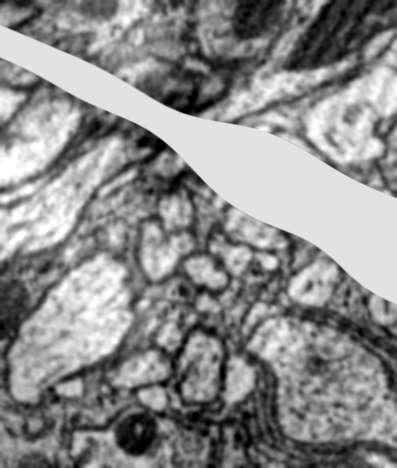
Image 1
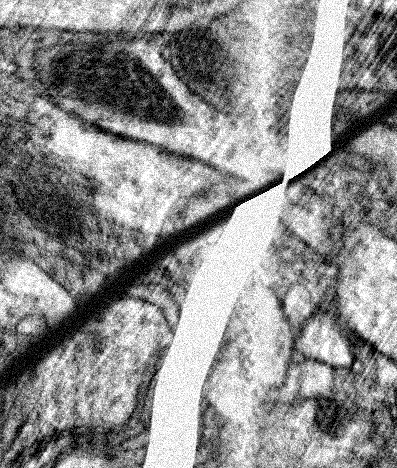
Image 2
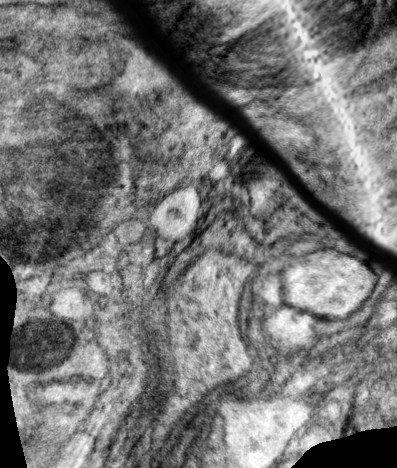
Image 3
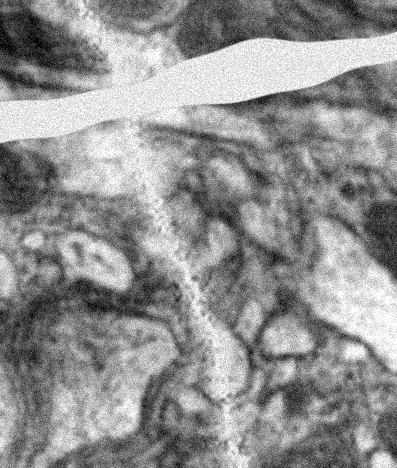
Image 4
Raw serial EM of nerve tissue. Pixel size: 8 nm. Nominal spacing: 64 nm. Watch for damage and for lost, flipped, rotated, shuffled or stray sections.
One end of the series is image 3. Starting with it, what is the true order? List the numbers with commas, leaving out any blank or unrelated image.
3, 4, 2, 1

